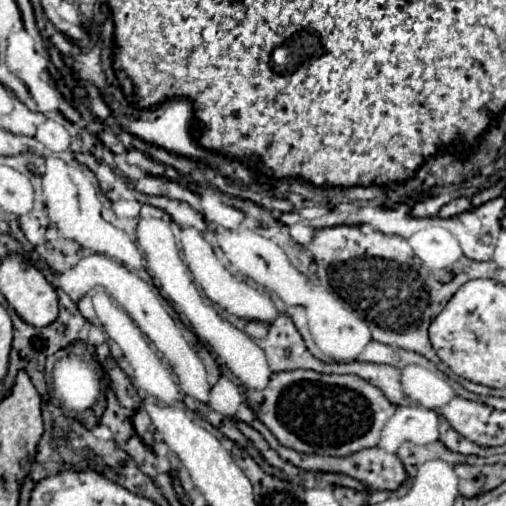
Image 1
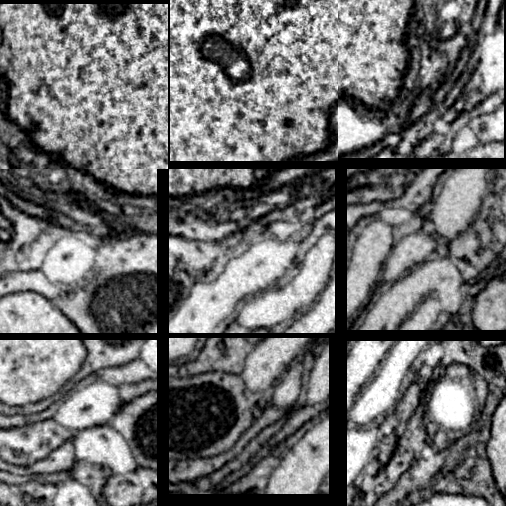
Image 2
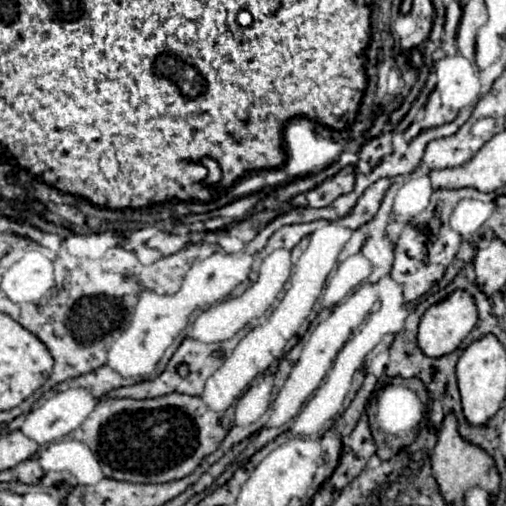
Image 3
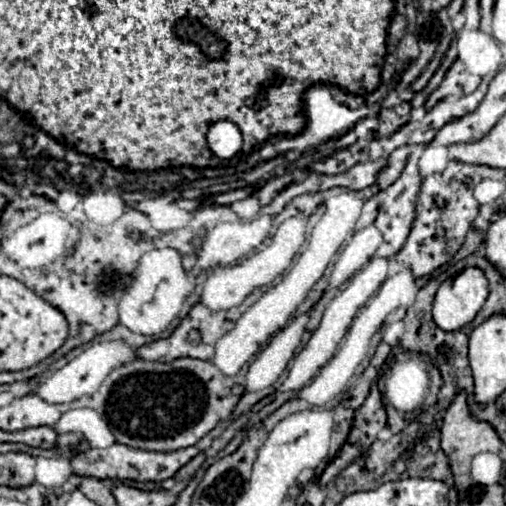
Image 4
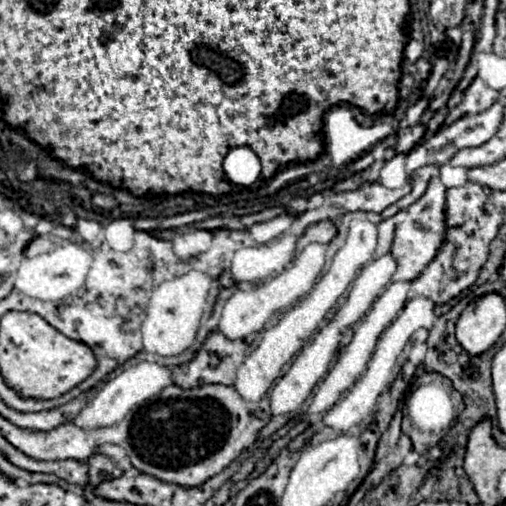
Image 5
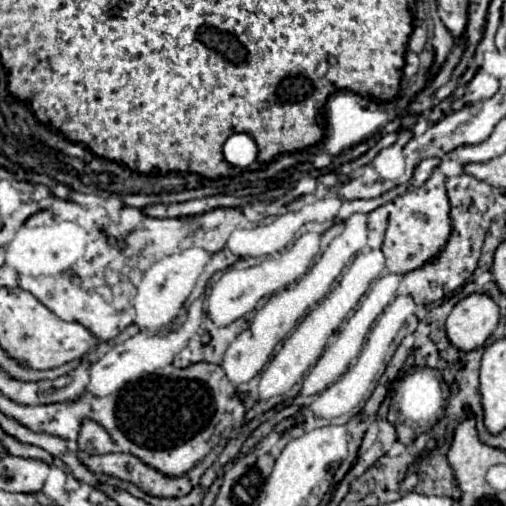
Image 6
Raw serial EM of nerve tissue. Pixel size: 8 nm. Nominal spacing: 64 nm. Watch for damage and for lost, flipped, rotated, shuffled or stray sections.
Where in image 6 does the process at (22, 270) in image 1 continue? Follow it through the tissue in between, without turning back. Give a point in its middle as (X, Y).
(474, 320)

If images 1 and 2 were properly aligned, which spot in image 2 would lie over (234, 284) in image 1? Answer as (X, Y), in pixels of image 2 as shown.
(284, 295)

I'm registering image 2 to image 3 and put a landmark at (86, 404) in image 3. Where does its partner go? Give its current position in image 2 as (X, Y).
(120, 395)

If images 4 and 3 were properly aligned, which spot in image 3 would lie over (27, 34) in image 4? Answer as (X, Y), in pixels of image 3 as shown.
(8, 72)

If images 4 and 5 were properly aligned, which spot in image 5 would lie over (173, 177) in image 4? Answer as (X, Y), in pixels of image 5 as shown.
(192, 204)

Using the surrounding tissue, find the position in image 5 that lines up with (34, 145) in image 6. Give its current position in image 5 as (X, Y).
(36, 170)

